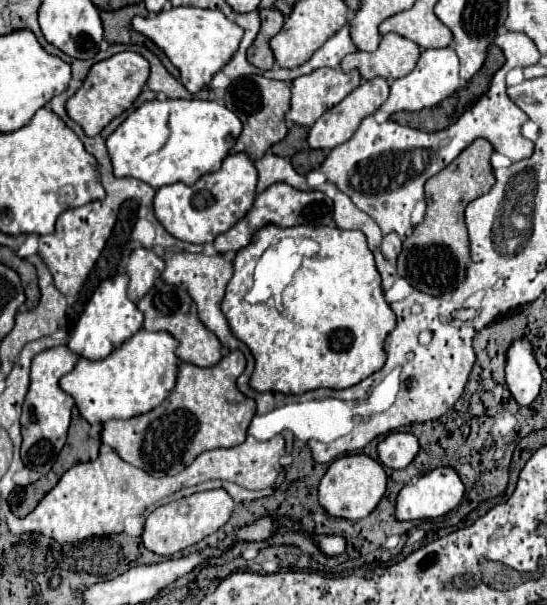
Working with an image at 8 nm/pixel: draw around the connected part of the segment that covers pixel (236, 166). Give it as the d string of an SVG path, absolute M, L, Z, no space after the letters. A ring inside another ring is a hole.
M230 154L218 172L202 176L194 186L178 182L158 188L154 198L154 214L160 224L178 240L192 244L214 242L216 236L230 230L248 214L256 198L256 184L258 172L248 154Z

